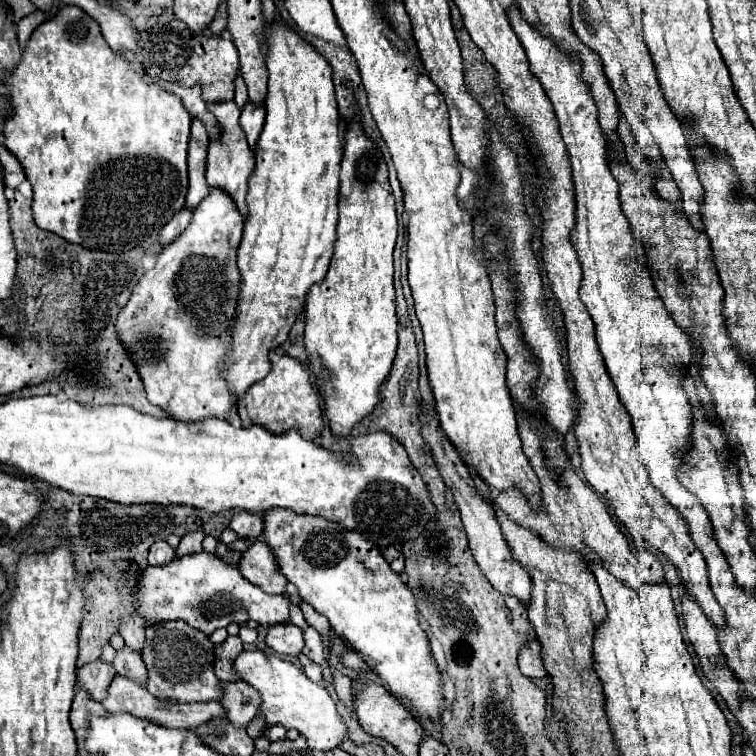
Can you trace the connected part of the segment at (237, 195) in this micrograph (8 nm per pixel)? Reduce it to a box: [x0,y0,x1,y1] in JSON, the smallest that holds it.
[207,101,255,215]

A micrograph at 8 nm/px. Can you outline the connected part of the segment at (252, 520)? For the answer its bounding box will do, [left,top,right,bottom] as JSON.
[229,511,263,539]

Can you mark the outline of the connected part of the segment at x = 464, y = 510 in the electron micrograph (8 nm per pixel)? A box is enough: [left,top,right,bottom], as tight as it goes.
[419,405,531,601]

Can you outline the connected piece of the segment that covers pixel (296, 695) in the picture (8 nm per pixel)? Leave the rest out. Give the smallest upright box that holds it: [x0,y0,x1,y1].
[235,651,347,749]

